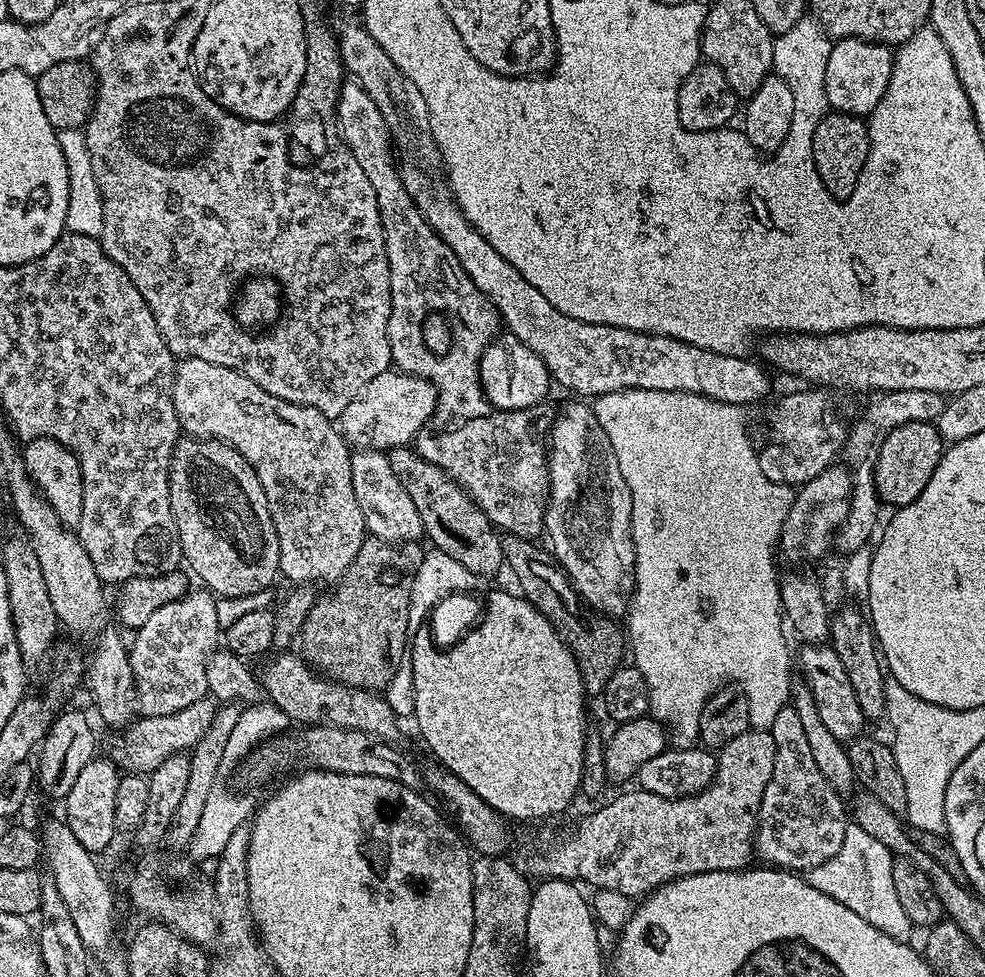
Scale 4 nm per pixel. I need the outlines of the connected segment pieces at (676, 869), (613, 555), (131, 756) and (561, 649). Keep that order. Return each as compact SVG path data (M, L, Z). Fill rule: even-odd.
M749 730L738 734L738 738L726 742L719 749L713 780L696 796L671 800L643 790L624 792L614 797L605 808L598 809L585 824L578 825L572 836L556 836L552 841L532 841L524 836L517 844L515 841L516 856L511 857L512 865L529 878L576 882L584 879L586 883L593 884L593 889L614 890L631 898L643 898L663 884L683 876L747 869L754 860L756 818L760 814L762 794L766 794L770 774L774 774L775 753L771 731Z
M576 402L580 404L568 404L560 412L560 417L556 420L556 425L552 428L552 444L550 440L550 451L547 453L548 458L548 507L544 509L544 529L546 531L546 537L552 543L551 555L554 557L555 563L559 564L564 569L565 574L568 575L569 580L572 582L572 587L576 589L580 599L584 601L585 605L593 612L602 612L606 616L613 618L620 618L620 615L627 613L630 608L630 597L634 591L634 577L636 575L636 546L634 544L634 538L632 537L632 495L630 494L630 486L626 486L626 478L622 478L622 466L618 466L618 454L614 454L614 446L610 442L610 438L606 434L606 430L602 430L602 426L598 422L598 418L591 410L591 407L584 402Z
M207 695L198 702L190 702L186 710L180 710L173 716L140 716L133 719L123 730L112 734L116 736L109 738L107 759L125 773L150 774L174 753L187 753L198 742L202 742L202 734L210 730L210 722L214 722L217 707L217 701Z
M492 592L488 596L488 601L484 600L482 604L482 615L479 618L478 623L472 628L471 631L465 633L463 637L455 645L450 648L442 649L436 646L432 640L432 632L428 626L423 628L417 628L411 633L410 636L410 663L414 670L414 710L412 716L414 721L416 720L416 728L420 731L420 736L424 739L424 744L433 752L435 759L439 761L443 767L448 768L458 778L462 778L462 782L466 782L466 786L470 786L470 790L474 790L476 794L483 800L485 800L491 808L496 809L501 816L512 820L544 820L547 816L556 816L559 812L564 812L572 804L572 799L577 798L580 791L580 779L582 778L582 764L583 764L583 746L585 737L590 731L590 725L584 721L584 700L586 701L586 693L584 690L584 683L582 682L582 674L578 670L578 662L574 658L574 654L570 649L564 645L564 639L554 630L554 626L549 620L544 617L539 610L534 607L529 600L524 599L523 595L517 594L516 596L512 592Z

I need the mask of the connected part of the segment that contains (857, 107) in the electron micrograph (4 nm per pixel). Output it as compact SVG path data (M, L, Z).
M836 40L822 64L822 96L823 99L824 96L828 99L827 107L851 116L871 117L872 111L878 107L886 94L886 86L890 86L893 55L893 49L889 45L875 44L872 40Z

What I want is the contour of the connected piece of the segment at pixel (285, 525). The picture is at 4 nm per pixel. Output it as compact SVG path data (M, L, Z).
M184 358L177 363L172 397L174 414L178 414L180 427L189 437L229 444L250 462L254 474L258 474L278 534L280 576L293 580L291 583L296 586L332 586L344 577L348 567L356 561L358 550L365 547L366 529L350 478L352 452L348 441L340 435L339 427L318 410L274 398L266 394L258 382L250 382L246 374L214 362L202 362L202 358Z

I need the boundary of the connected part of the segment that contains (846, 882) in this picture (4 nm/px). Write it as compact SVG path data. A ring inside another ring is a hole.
M854 822L849 823L846 830L846 838L842 838L842 847L834 858L826 858L822 866L814 866L812 871L807 873L806 879L814 886L814 890L822 890L834 902L842 902L846 910L854 910L858 918L870 922L882 934L890 934L890 938L903 940L917 950L923 950L926 946L928 928L916 926L906 918L906 910L902 910L902 901L898 899L898 893L894 891L894 870L892 851L882 842L878 842L862 826Z

